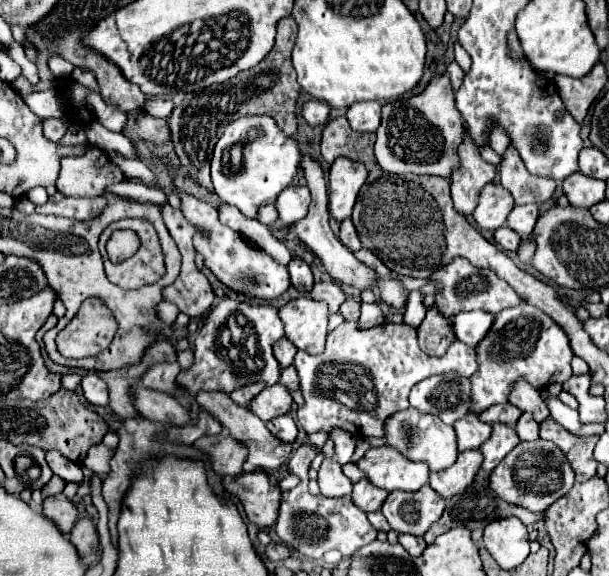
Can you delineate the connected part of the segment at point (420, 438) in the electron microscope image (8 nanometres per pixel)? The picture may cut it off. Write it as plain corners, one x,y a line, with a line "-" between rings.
408,408
408,410
392,414
392,418
388,418
388,422
384,424
384,440
388,446
400,450
408,460
426,462
432,472
446,470
448,466
452,466
456,462
456,456
458,456
454,428
446,426
440,418
432,416
432,424
426,430
418,430
416,426
420,424
422,416
424,414
420,414
416,408

